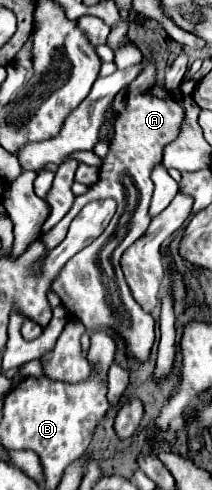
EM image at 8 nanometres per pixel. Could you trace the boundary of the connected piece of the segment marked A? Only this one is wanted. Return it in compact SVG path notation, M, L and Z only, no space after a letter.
M144 58L142 64L144 68L140 76L136 76L136 80L132 80L132 84L128 86L126 108L116 116L116 136L112 138L110 152L100 166L98 182L92 184L86 194L76 196L74 206L68 210L68 214L42 236L42 244L46 248L56 248L68 230L70 218L74 218L74 214L78 214L88 202L98 198L114 198L118 202L118 210L108 228L90 246L80 250L64 264L50 290L58 294L70 318L80 320L86 330L114 330L126 342L126 356L132 356L138 362L146 362L154 346L154 320L132 300L130 288L124 282L120 268L120 256L150 226L152 218L148 214L148 208L154 192L150 172L156 162L162 160L162 148L180 134L180 124L184 120L182 104L178 104L174 96L168 90L160 88L156 82L156 62L152 58Z

